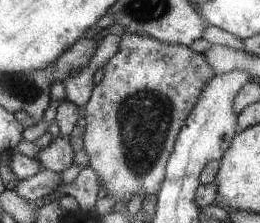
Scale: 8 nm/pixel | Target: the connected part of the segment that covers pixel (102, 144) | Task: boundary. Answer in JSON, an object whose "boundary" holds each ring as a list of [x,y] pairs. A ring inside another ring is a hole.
{"boundary":[[[125,33],[121,37],[117,53],[103,65],[101,83],[93,87],[93,93],[83,107],[87,119],[83,149],[87,151],[89,165],[99,175],[101,189],[107,191],[107,197],[115,197],[125,205],[135,193],[145,197],[159,193],[181,127],[185,125],[193,105],[199,101],[205,85],[215,75],[217,73],[207,63],[207,57],[203,53],[191,51],[187,45],[169,45],[139,33]]]}

